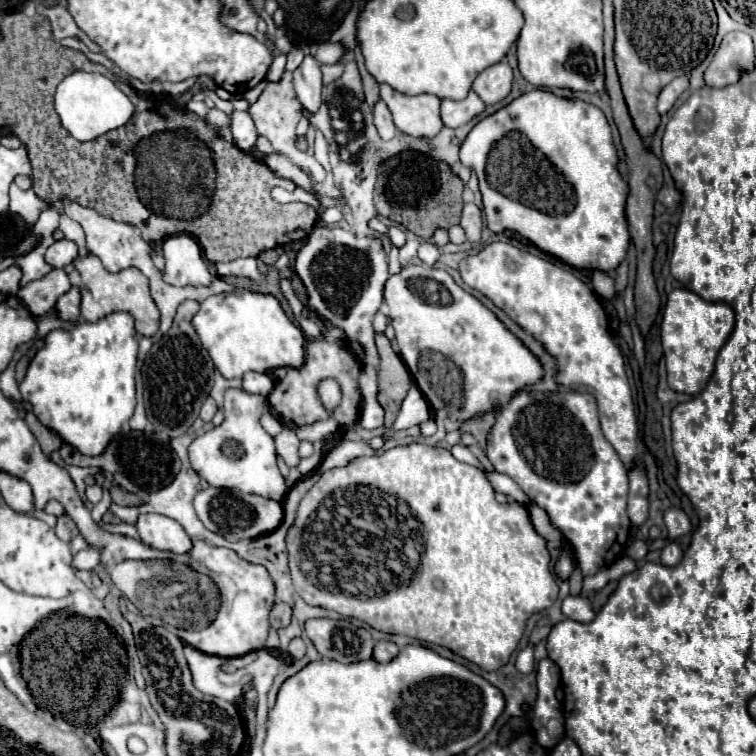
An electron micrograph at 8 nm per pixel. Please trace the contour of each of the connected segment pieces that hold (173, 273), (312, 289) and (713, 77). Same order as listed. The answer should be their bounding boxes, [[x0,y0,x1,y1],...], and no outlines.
[[162,235,212,285],[296,227,388,365],[704,31,754,87]]

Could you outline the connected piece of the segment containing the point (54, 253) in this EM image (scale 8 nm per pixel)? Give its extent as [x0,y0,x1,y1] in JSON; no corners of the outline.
[46,239,78,267]

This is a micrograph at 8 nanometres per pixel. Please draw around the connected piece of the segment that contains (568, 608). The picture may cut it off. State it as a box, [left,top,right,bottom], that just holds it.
[562,597,594,623]

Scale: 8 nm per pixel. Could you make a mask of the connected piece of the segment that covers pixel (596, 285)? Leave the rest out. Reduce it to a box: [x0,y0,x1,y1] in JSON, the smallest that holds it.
[592,271,615,301]

